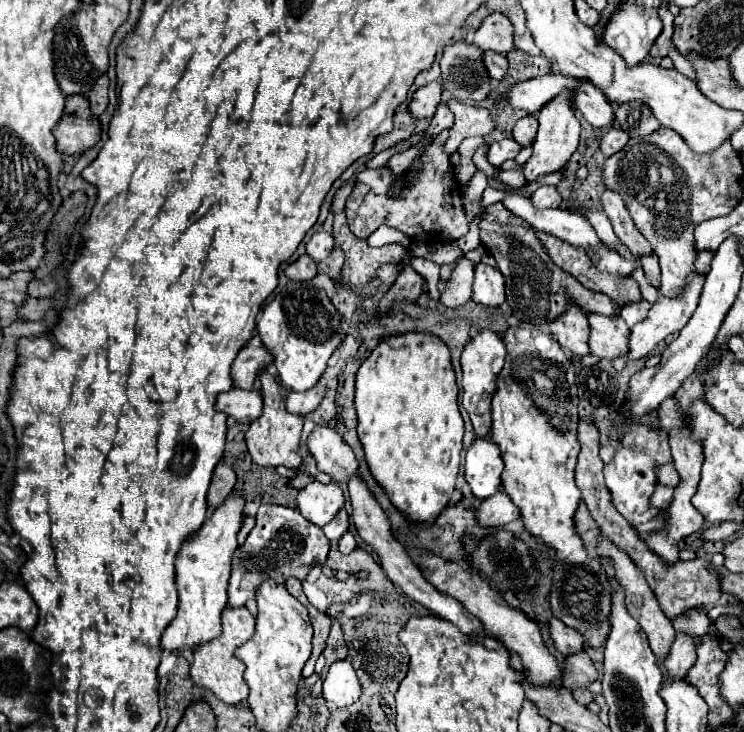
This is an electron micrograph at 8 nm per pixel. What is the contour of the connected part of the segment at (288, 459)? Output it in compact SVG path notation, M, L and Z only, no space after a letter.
M266 368L258 372L260 392L264 396L264 412L258 420L254 420L246 432L246 444L252 460L258 466L286 466L286 468L298 468L302 462L300 456L300 432L304 426L304 416L296 416L284 408L286 388L276 380L274 374L270 374Z

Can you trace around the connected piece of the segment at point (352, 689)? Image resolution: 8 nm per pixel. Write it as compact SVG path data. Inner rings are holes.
M336 660L324 680L324 698L330 706L350 706L360 698L360 682L350 660Z

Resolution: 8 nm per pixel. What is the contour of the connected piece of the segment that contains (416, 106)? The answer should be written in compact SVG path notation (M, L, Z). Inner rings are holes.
M432 82L432 84L426 84L426 86L418 88L412 96L410 106L408 106L414 120L432 118L436 106L440 104L440 96L442 96L442 88L440 88L438 82Z

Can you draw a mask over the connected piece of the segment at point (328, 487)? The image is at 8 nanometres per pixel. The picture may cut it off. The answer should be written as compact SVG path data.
M312 482L298 492L296 502L300 514L308 522L322 528L338 514L338 510L344 508L344 492L336 482L330 484Z

